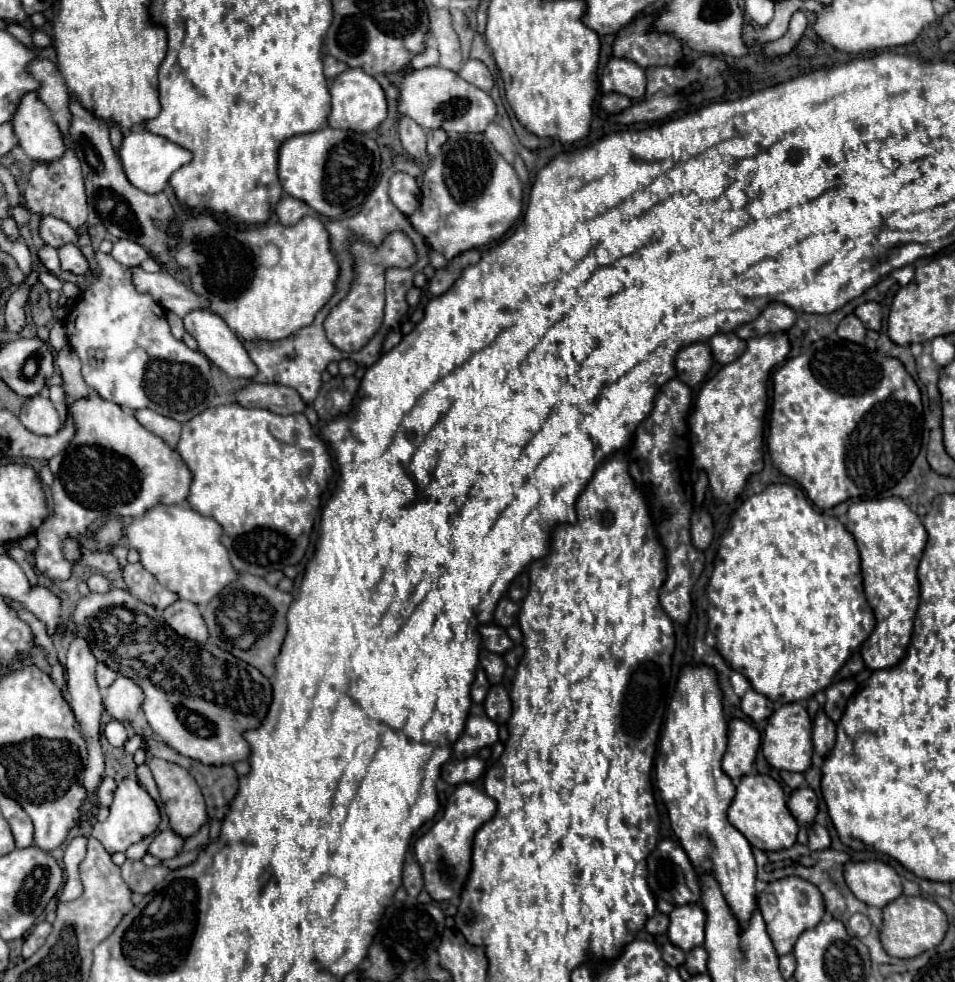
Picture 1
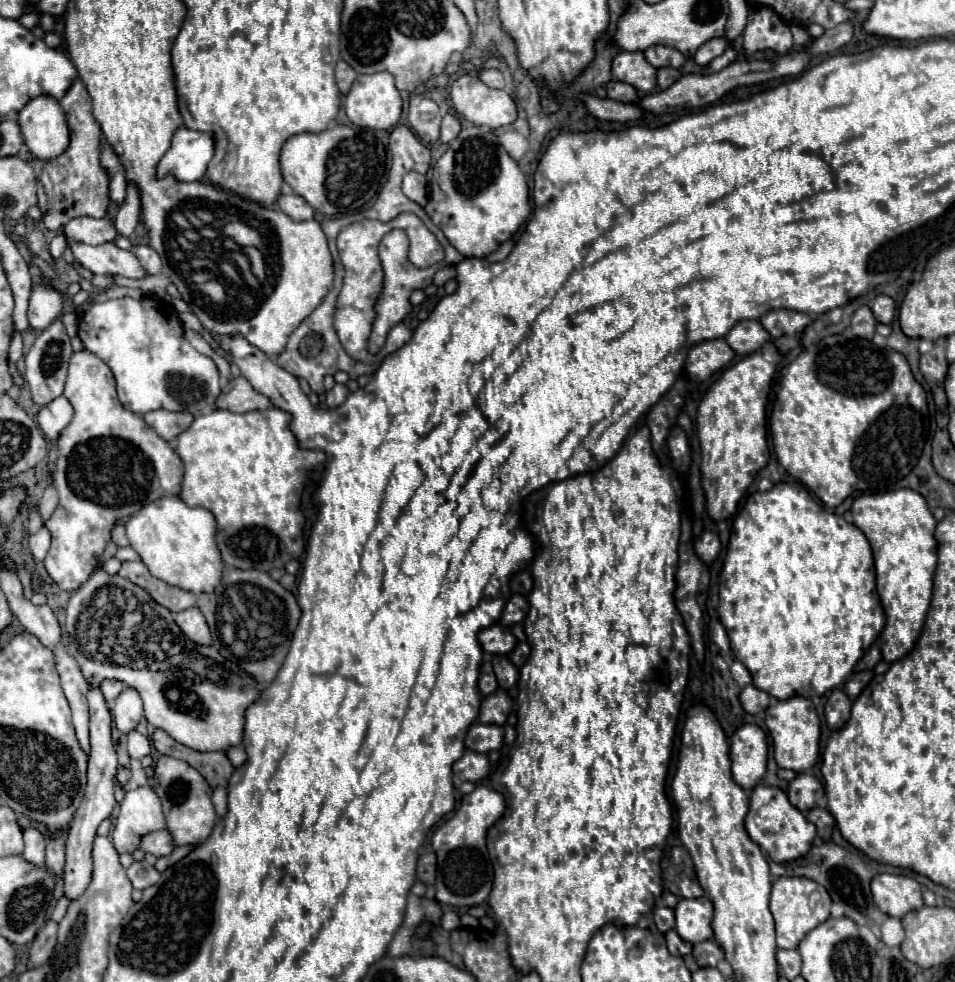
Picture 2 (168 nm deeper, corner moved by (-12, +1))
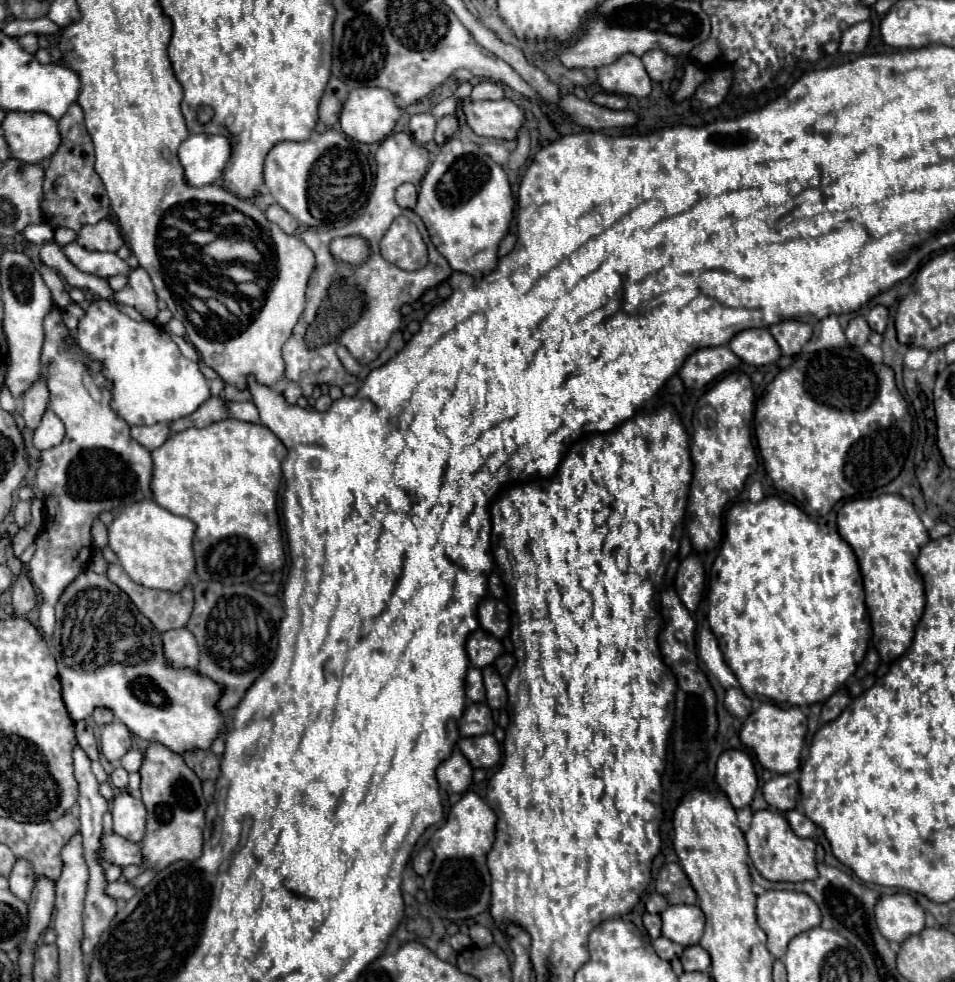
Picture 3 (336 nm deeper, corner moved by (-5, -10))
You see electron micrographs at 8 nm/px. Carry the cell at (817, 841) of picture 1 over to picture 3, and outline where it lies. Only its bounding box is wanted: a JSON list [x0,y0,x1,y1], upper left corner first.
[784,811,816,837]

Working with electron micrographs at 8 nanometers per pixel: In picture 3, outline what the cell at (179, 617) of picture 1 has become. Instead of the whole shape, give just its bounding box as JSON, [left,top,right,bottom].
[162,629,198,667]

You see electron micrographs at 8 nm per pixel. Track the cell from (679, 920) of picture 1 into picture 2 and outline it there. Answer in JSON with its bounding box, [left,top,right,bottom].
[673,896,713,944]

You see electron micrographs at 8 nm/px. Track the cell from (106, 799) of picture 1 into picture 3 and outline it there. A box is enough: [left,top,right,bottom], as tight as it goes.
[110,767,128,789]

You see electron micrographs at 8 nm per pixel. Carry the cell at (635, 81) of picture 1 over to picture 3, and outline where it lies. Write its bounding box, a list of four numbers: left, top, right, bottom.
[598,53,652,97]

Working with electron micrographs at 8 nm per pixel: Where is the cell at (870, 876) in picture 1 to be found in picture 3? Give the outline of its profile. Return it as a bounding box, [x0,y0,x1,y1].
[874,893,924,943]

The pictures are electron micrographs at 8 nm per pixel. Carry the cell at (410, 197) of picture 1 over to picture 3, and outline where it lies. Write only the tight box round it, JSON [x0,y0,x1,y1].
[396,183,418,209]

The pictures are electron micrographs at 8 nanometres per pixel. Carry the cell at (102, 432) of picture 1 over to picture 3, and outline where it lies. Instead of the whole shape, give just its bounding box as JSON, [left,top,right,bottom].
[30,305,154,635]

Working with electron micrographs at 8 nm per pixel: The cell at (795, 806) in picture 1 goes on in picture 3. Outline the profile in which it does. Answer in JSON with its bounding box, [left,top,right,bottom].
[762,775,800,813]

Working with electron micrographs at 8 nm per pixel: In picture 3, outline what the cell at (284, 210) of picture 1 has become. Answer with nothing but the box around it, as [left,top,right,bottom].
[266,203,300,235]

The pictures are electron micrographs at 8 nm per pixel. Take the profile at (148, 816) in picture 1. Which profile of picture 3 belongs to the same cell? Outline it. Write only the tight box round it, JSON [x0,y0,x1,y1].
[110,793,146,843]

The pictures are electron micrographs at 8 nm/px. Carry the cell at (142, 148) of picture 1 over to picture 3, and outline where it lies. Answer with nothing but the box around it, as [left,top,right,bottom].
[178,135,230,187]

